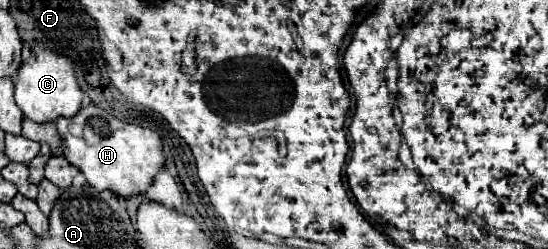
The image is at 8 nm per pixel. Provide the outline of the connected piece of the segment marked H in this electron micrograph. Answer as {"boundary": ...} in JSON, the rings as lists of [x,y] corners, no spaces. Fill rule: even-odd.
{"boundary":[[[89,105],[73,119],[57,119],[57,131],[63,139],[65,159],[75,165],[97,191],[111,191],[117,197],[141,197],[147,193],[155,175],[165,167],[165,153],[159,135],[151,129],[121,121]]]}

